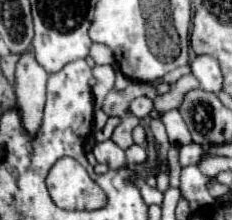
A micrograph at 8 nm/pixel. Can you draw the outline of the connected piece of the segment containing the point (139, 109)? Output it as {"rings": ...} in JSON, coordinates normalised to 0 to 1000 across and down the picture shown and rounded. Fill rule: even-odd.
{"rings":[[[591,441],[573,468],[565,468],[565,486],[556,486],[556,505],[582,523],[582,532],[625,532],[625,523],[642,523],[642,505],[659,495],[659,459],[651,450],[634,450],[634,441]]]}

